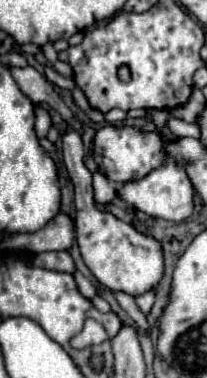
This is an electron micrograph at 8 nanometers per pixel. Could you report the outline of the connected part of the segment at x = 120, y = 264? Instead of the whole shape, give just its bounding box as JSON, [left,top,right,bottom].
[63,130,163,296]

